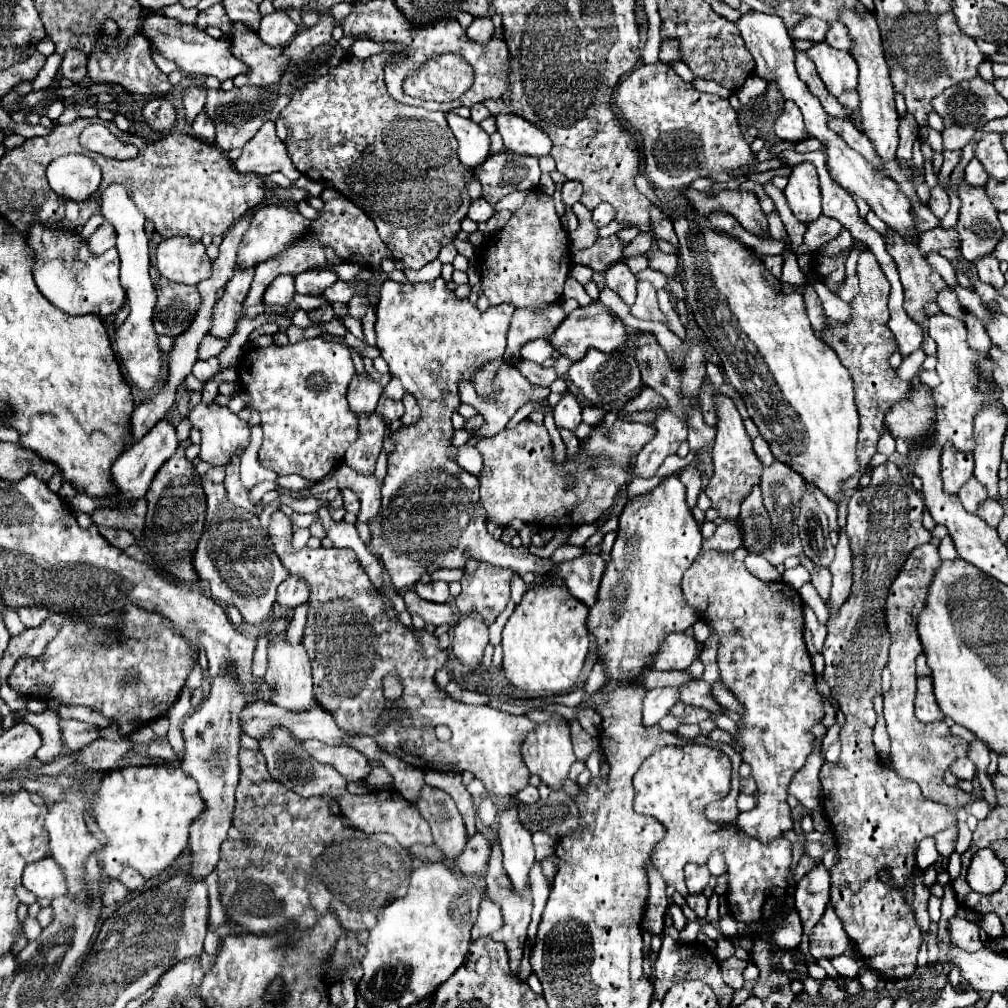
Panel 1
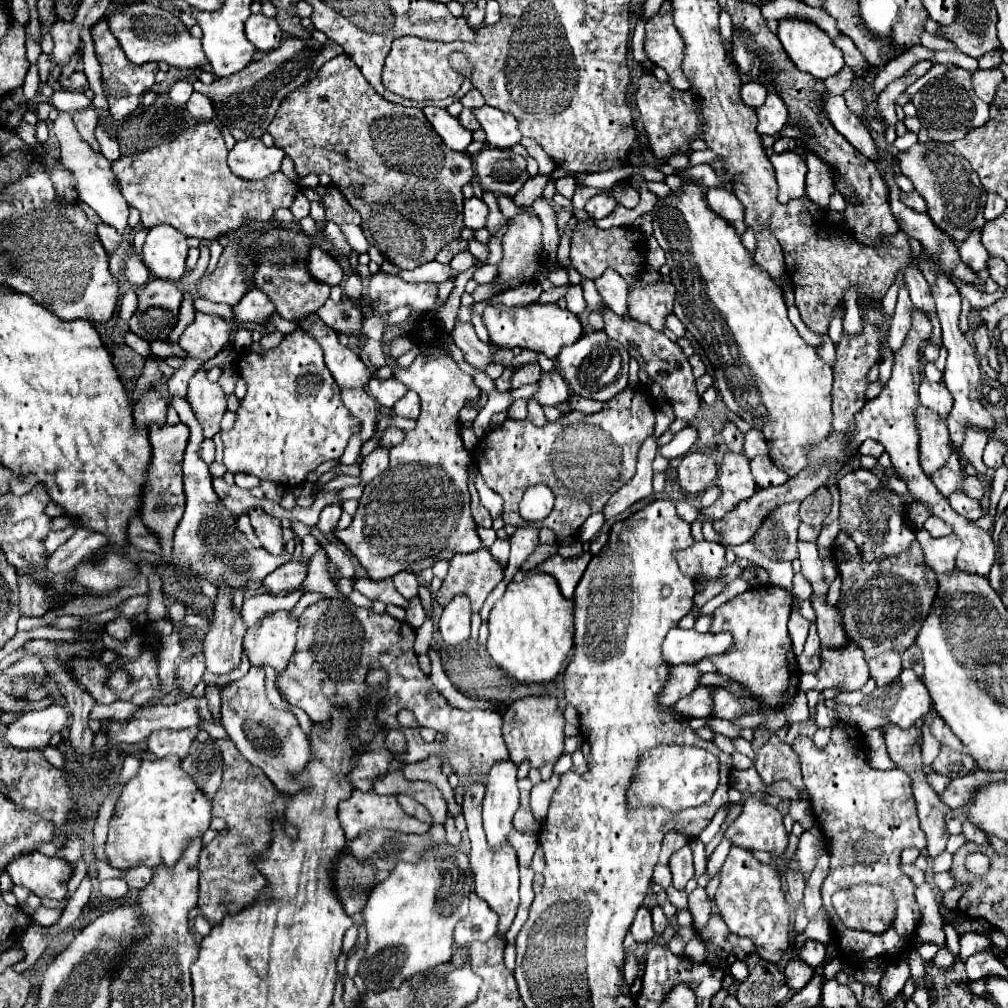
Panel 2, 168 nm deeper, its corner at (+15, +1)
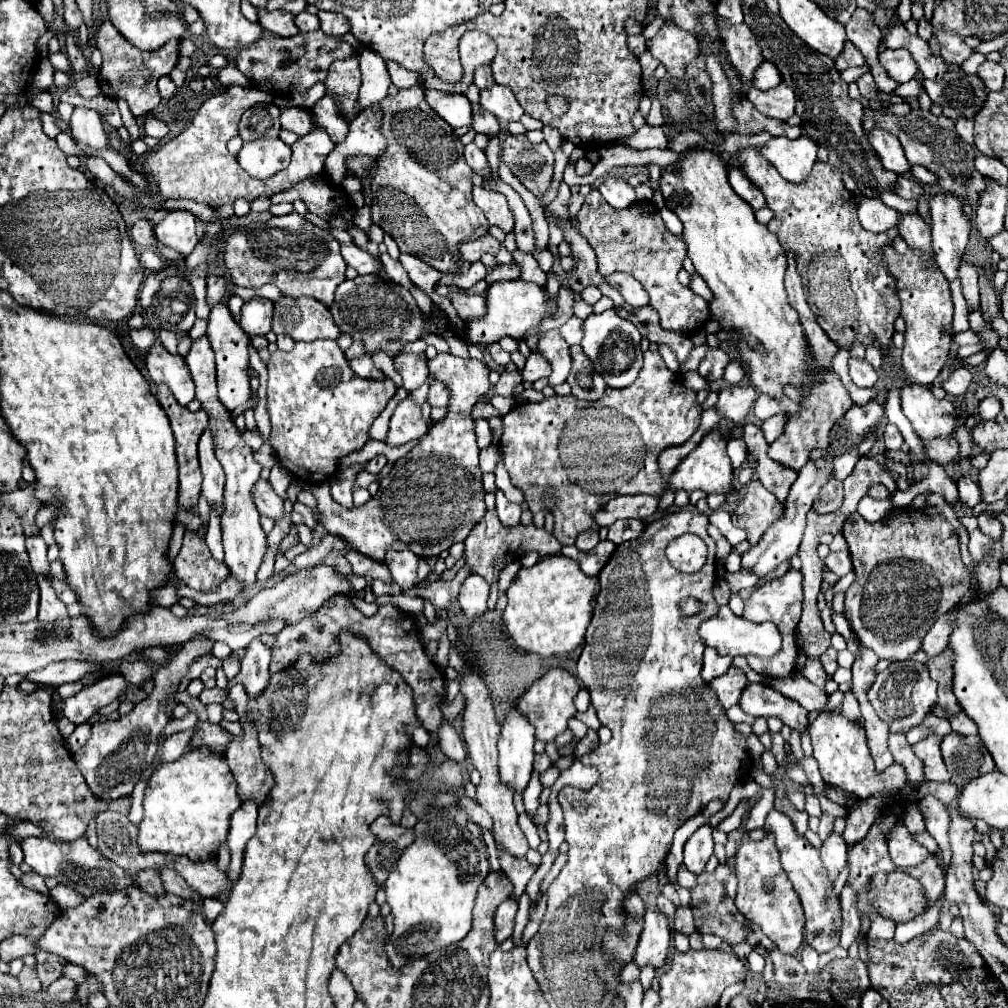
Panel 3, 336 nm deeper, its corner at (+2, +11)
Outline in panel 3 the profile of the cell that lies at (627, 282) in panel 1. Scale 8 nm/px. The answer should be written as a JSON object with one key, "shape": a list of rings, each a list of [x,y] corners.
{"shape":[[[613,273],[607,277],[609,285],[613,285],[631,307],[645,307],[649,305],[649,295],[645,293],[643,285],[629,273]]]}

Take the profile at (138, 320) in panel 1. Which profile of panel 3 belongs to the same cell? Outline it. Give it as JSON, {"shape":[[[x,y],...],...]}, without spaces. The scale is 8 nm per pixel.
{"shape":[[[75,107],[69,127],[71,127],[71,137],[79,143],[87,143],[97,149],[107,149],[107,135],[103,131],[101,115],[95,109],[87,107]]]}

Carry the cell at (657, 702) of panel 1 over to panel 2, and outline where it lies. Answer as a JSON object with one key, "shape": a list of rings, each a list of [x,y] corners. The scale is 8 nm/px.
{"shape":[[[676,665],[670,669],[670,677],[658,693],[658,705],[672,707],[678,699],[690,695],[698,687],[700,671],[694,665]]]}

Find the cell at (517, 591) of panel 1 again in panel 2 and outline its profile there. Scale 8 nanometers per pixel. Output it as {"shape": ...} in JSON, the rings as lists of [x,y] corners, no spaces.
{"shape":[[[500,539],[490,547],[492,557],[494,557],[502,567],[508,565],[508,551],[510,551],[510,545],[508,545],[506,541],[500,541]]]}

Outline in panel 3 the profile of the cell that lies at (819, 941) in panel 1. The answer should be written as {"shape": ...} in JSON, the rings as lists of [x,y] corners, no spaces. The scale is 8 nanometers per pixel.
{"shape":[[[835,831],[829,833],[829,837],[823,841],[823,847],[821,847],[821,859],[825,869],[829,871],[829,879],[835,881],[835,877],[845,867],[845,859],[847,859],[847,843],[843,835]]]}

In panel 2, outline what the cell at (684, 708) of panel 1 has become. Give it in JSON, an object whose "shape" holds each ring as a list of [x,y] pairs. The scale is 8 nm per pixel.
{"shape":[[[698,687],[688,697],[680,699],[672,709],[684,717],[708,717],[712,711],[710,687]]]}

